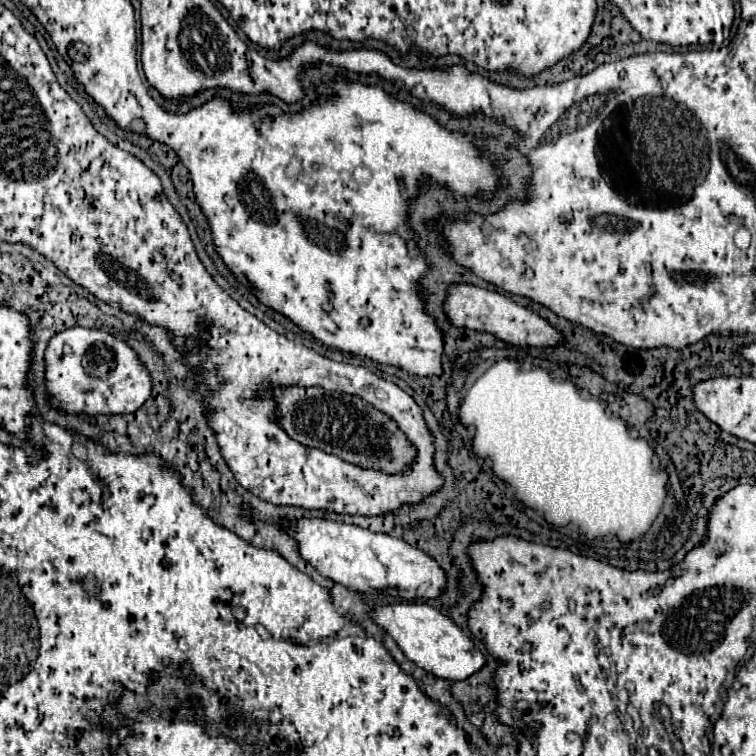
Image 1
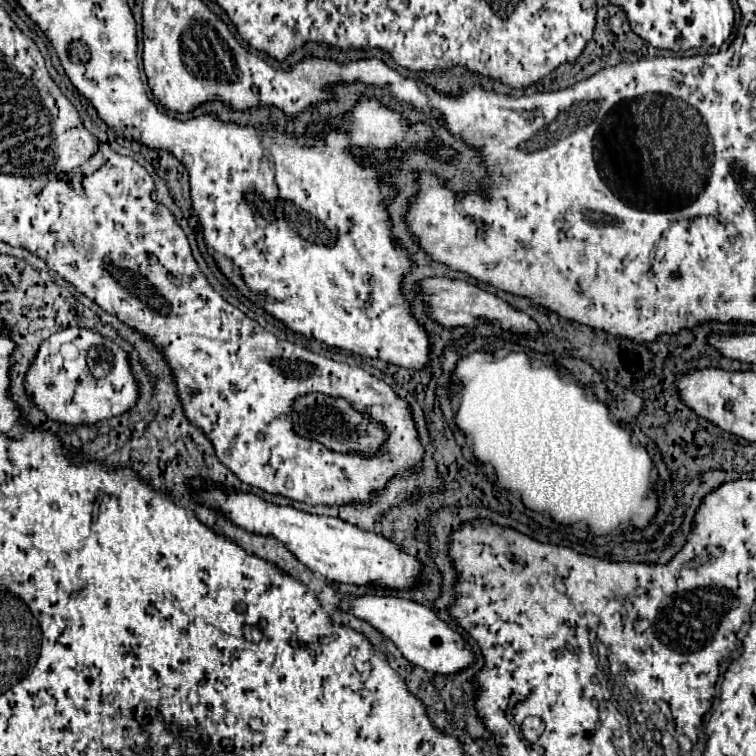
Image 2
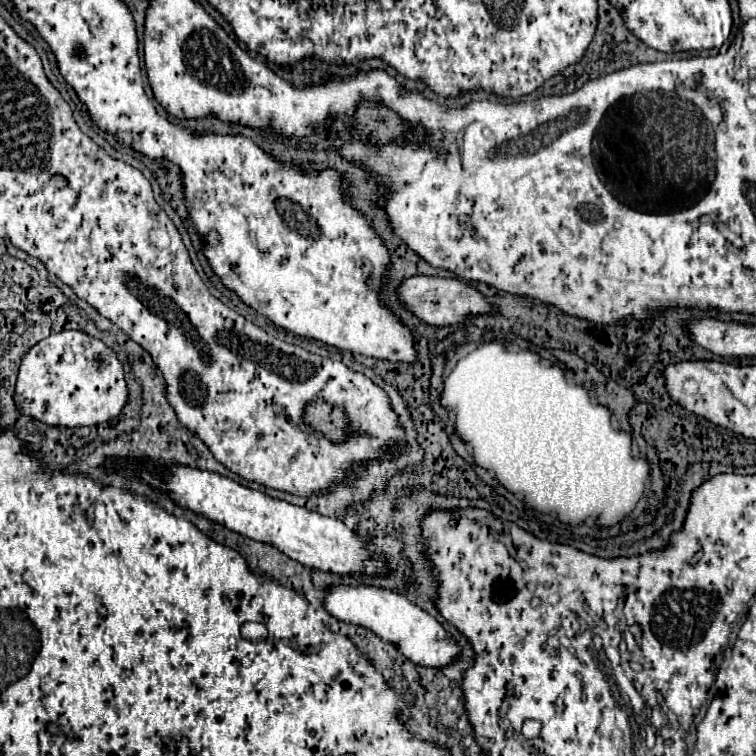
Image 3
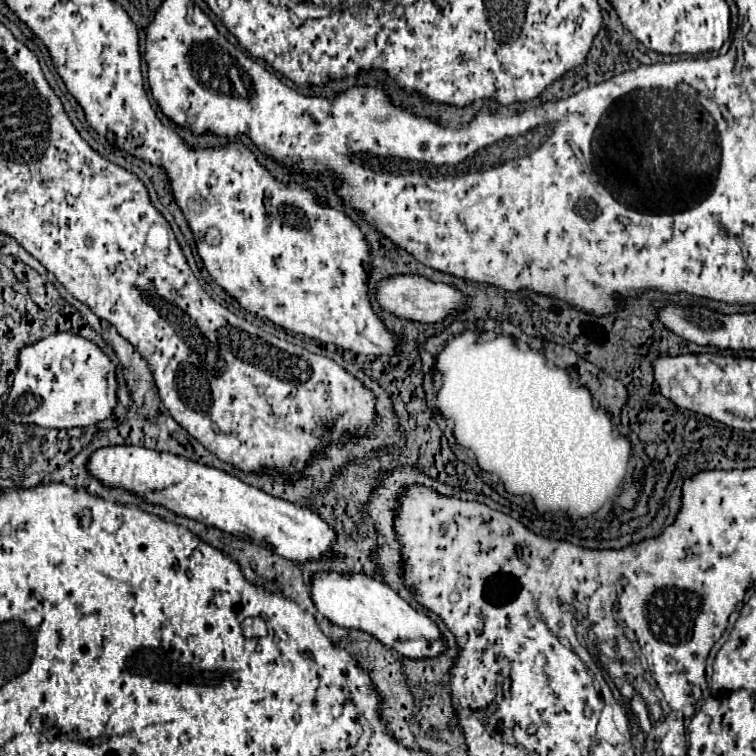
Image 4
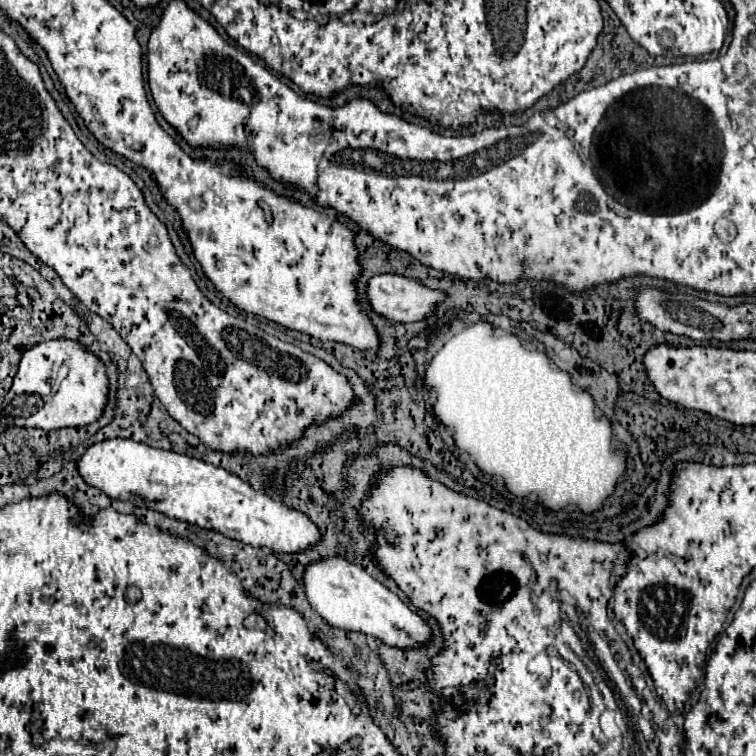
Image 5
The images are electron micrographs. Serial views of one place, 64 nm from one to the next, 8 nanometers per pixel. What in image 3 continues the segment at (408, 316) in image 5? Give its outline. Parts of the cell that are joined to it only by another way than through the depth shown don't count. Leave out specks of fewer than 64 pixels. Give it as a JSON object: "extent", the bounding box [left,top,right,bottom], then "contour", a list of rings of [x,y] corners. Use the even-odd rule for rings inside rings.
{"extent":[396,276,492,326],"contour":[[[412,276],[408,280],[402,280],[402,284],[396,288],[396,294],[406,310],[410,310],[414,316],[418,316],[422,322],[430,326],[460,324],[470,316],[492,312],[490,302],[480,292],[476,292],[476,288],[462,284],[460,280],[446,280],[436,276]]]}

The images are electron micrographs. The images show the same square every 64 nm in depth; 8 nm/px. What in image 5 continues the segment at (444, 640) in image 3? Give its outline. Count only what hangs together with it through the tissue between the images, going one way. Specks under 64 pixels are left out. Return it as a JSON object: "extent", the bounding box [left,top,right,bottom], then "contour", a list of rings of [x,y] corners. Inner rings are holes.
{"extent":[304,556,430,646],"contour":[[[328,556],[304,568],[304,590],[310,606],[334,628],[374,636],[388,646],[418,646],[430,636],[428,624],[394,592],[374,580],[362,566],[344,556]]]}

